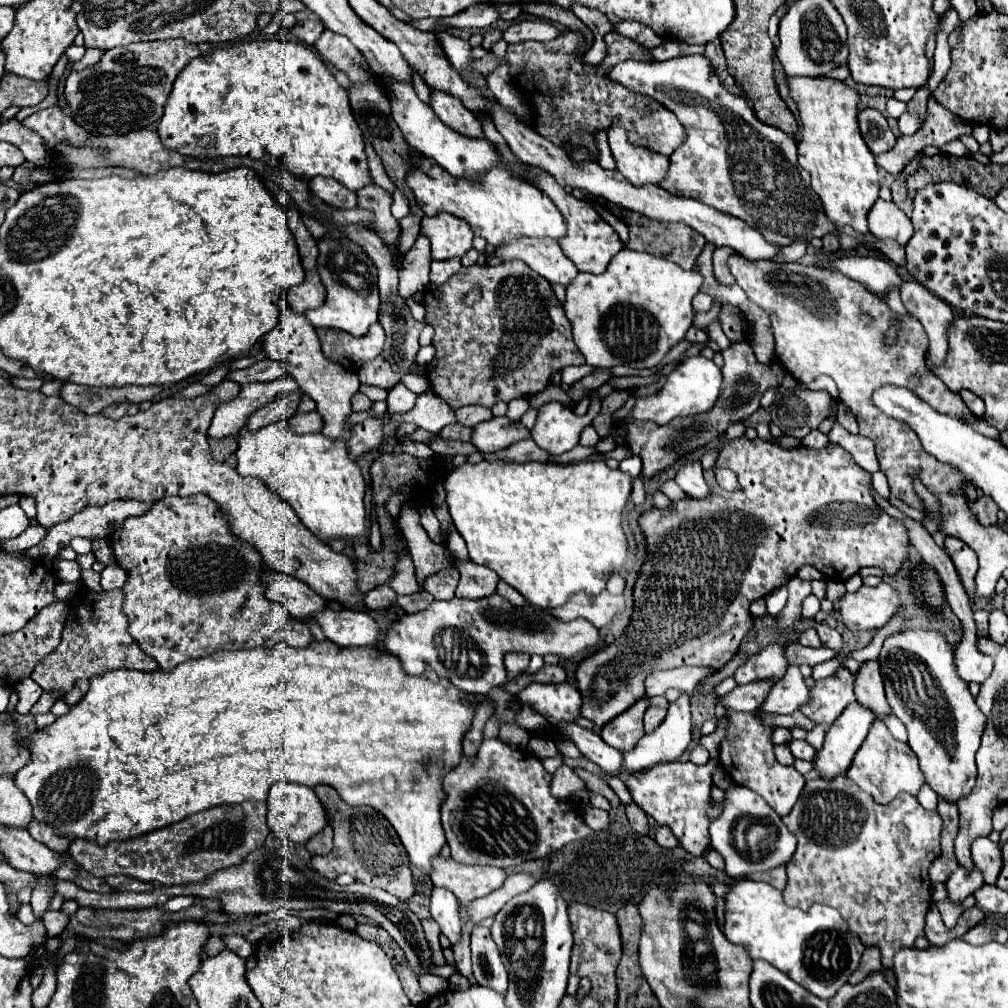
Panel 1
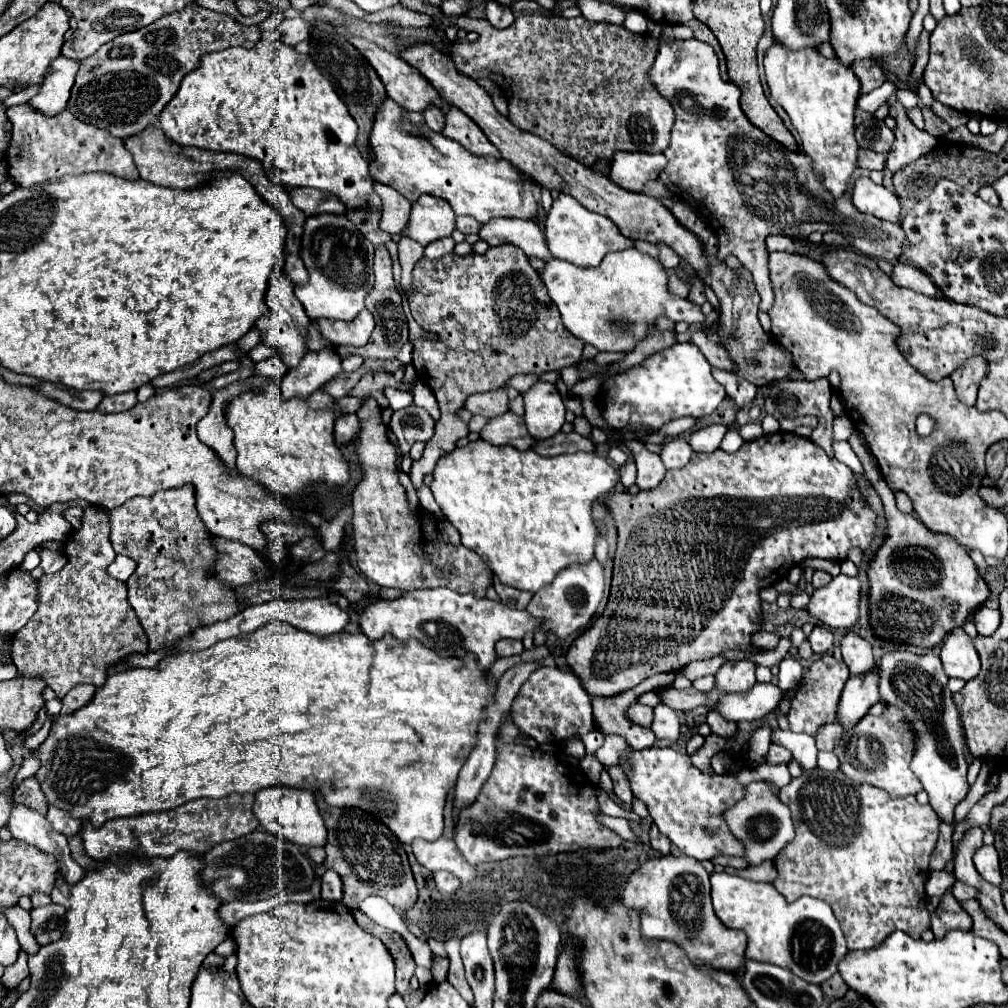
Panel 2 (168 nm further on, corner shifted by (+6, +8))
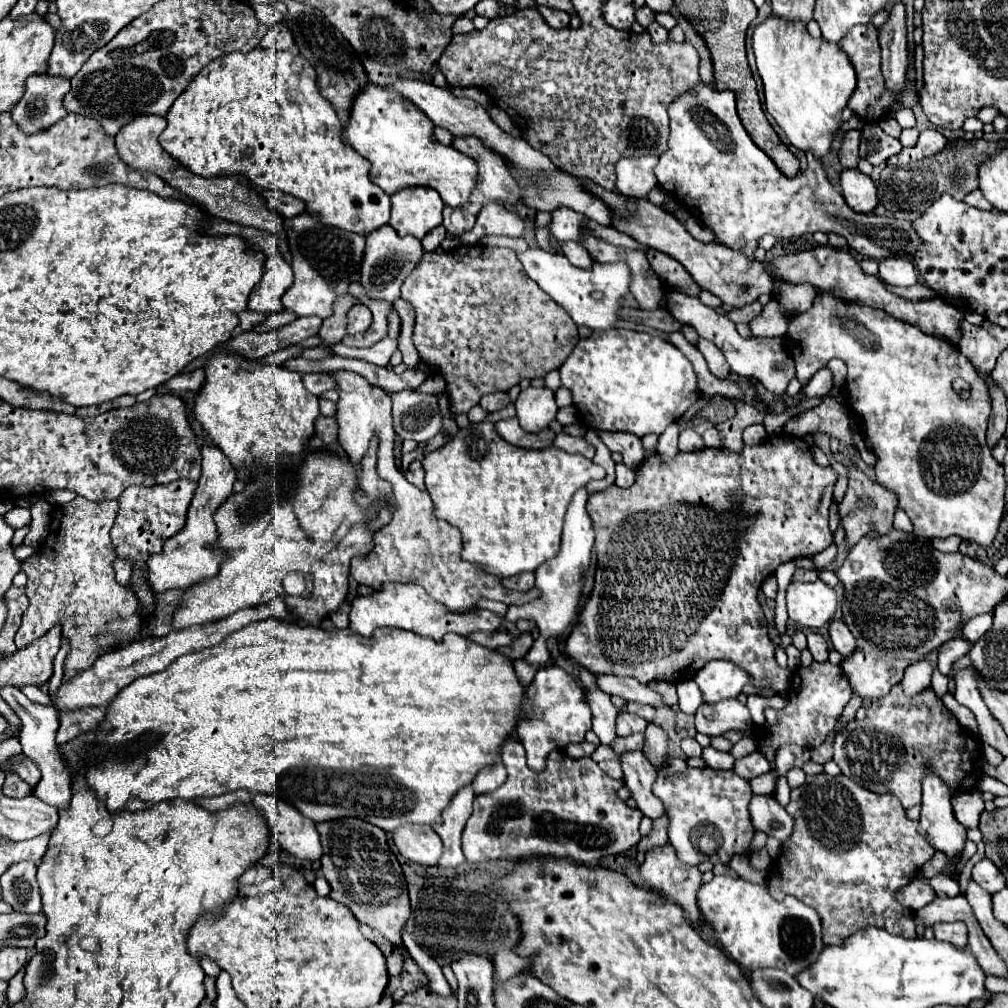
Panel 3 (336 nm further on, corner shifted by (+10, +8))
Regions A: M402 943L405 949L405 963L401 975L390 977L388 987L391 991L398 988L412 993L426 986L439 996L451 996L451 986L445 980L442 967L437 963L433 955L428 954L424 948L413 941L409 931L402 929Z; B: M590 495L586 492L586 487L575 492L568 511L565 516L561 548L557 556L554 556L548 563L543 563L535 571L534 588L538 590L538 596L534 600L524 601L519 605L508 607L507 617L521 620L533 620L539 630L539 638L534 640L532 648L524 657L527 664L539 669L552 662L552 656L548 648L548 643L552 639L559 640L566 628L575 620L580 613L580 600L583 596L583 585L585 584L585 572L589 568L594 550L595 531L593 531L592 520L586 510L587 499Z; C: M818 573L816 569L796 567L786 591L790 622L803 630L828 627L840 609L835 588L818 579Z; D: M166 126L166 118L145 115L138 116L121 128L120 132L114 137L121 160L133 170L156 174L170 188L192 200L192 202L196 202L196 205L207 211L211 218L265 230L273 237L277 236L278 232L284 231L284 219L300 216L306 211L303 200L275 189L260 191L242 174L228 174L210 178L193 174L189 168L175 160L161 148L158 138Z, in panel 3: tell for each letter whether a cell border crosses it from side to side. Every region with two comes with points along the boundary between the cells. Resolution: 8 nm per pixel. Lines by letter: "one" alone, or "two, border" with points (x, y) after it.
A: two, border (405, 951), (423, 972), (427, 981), (426, 986)
B: one
C: two, border (817, 579), (810, 582), (792, 582)
D: two, border (262, 191), (261, 193), (265, 198), (267, 206), (278, 211), (284, 218)

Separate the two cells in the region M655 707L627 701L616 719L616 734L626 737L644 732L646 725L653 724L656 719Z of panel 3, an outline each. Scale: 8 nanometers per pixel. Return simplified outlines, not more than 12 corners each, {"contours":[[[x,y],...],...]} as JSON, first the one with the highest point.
{"contours":[[[627,701],[622,712],[630,712],[653,724],[655,707]],[[620,711],[616,734],[626,737],[644,732],[647,720]]]}

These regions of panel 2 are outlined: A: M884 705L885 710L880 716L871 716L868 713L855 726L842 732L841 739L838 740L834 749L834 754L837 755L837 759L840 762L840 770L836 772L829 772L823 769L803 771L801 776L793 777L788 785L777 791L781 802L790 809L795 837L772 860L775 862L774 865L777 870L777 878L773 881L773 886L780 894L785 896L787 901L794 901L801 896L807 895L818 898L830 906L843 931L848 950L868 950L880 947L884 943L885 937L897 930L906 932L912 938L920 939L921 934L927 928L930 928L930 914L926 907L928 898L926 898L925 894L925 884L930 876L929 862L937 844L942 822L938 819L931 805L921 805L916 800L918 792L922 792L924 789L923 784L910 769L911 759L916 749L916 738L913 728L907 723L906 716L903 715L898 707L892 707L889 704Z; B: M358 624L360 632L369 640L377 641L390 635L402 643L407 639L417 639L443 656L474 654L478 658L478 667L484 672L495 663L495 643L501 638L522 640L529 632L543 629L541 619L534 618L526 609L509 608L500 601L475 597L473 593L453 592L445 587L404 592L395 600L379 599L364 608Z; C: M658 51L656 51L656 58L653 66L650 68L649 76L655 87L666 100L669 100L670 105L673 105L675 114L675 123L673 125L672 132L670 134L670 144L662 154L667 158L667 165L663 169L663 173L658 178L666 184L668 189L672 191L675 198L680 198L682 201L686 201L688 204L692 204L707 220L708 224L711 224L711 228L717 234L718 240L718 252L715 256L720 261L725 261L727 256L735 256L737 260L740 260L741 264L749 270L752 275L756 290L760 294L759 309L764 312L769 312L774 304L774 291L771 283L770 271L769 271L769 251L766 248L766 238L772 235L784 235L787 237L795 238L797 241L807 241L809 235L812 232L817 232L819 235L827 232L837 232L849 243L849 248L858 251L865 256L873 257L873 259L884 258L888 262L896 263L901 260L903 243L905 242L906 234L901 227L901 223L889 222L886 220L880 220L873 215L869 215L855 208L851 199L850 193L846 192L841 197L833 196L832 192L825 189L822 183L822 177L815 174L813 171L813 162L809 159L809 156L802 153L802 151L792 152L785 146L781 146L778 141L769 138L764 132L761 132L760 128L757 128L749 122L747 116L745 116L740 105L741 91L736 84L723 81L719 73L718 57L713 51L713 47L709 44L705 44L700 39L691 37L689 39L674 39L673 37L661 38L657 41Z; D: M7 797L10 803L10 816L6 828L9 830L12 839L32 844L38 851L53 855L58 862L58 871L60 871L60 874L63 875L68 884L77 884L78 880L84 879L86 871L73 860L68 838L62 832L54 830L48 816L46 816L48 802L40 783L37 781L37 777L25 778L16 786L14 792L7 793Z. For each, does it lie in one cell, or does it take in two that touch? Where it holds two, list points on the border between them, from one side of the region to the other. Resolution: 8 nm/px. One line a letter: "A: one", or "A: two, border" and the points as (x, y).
A: two, border (840, 770), (852, 779), (874, 785), (891, 796), (915, 795)
B: one
C: one
D: two, border (14, 792), (13, 796), (19, 802), (25, 803), (45, 815)

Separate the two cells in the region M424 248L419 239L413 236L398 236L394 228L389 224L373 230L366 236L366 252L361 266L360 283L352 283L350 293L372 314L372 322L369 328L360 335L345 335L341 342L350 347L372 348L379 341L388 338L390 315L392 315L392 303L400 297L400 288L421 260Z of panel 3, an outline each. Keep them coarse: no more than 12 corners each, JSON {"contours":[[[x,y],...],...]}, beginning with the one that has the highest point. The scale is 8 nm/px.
{"contours":[[[389,224],[366,236],[363,289],[393,303],[421,260]],[[360,283],[350,293],[372,314],[362,334],[345,335],[350,347],[372,348],[389,336],[392,303],[370,297]]]}

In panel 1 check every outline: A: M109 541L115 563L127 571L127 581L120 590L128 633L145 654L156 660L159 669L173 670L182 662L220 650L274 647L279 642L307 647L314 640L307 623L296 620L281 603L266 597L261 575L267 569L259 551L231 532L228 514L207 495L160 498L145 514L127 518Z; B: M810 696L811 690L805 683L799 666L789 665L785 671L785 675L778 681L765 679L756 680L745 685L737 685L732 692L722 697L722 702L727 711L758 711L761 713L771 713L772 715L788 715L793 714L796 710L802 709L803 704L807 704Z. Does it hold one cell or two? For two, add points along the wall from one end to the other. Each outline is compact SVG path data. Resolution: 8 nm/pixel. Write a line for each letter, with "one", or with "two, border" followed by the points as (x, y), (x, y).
A: one
B: two, border (776, 681), (760, 704), (760, 711)

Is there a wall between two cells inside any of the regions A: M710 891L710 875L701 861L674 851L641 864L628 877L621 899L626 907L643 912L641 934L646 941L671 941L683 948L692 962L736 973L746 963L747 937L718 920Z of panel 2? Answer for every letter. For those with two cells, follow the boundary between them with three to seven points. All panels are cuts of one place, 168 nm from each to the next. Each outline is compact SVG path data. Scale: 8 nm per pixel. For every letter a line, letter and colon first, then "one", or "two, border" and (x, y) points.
A: one

